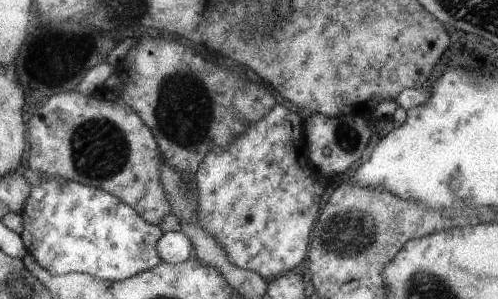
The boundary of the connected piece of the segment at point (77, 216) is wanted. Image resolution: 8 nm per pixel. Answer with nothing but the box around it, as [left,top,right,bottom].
[20,167,163,281]

